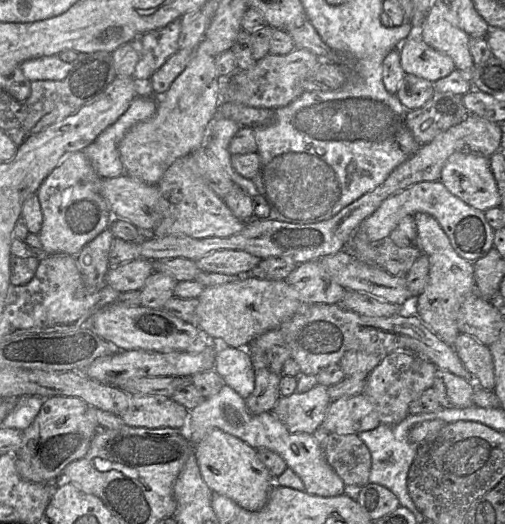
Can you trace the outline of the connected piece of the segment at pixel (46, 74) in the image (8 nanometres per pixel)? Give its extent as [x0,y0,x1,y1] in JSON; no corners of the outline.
[20,55,73,81]

